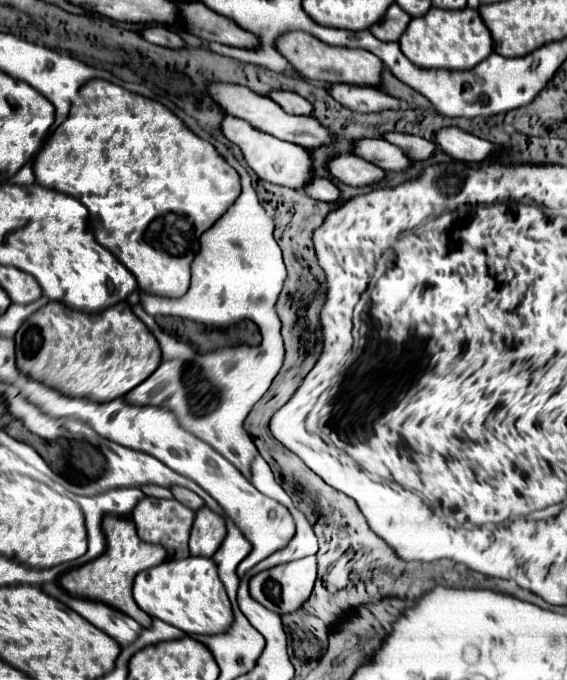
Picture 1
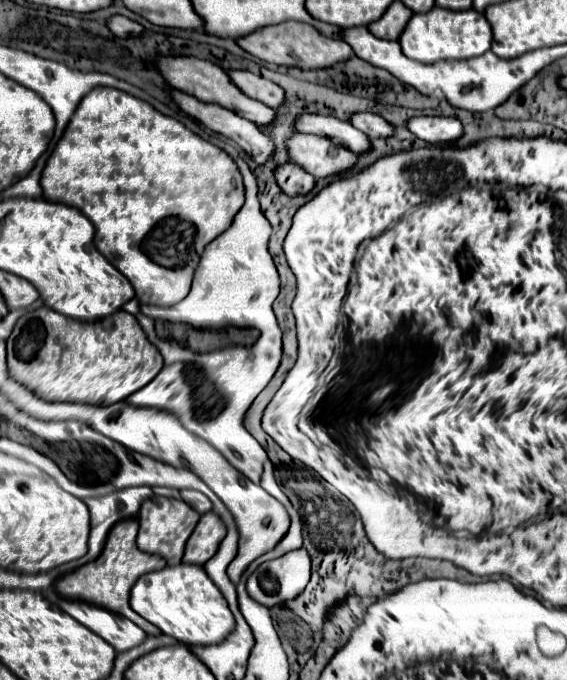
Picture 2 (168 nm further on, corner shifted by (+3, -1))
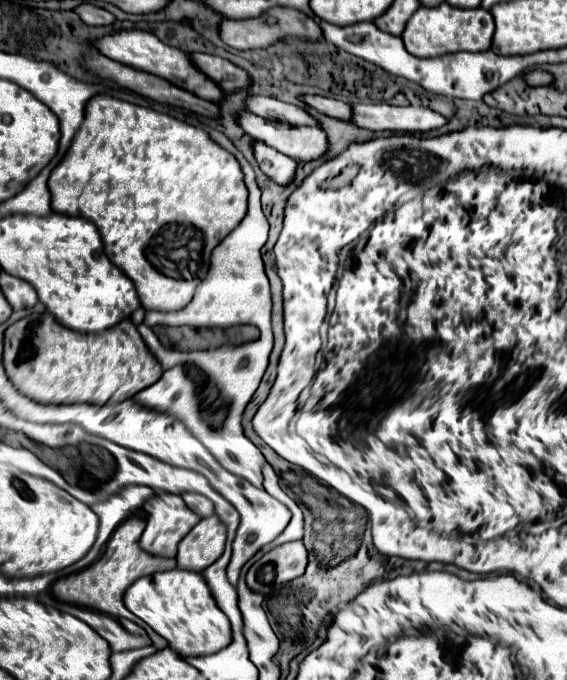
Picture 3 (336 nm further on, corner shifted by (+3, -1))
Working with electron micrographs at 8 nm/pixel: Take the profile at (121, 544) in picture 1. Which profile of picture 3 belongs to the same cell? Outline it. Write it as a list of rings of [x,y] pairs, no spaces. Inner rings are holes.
[[[128,518],[124,520],[124,524],[120,524],[120,528],[116,528],[116,532],[110,536],[104,554],[90,564],[88,568],[70,574],[66,578],[60,578],[52,584],[52,592],[58,600],[68,602],[68,604],[78,604],[78,606],[86,606],[104,614],[110,614],[114,618],[128,618],[140,626],[146,626],[140,618],[136,618],[126,606],[124,606],[124,592],[126,588],[136,582],[142,576],[154,574],[154,572],[162,572],[162,570],[172,570],[176,568],[176,560],[170,558],[160,558],[160,556],[152,556],[148,552],[144,552],[138,544],[142,530],[144,530],[144,520],[142,518]]]

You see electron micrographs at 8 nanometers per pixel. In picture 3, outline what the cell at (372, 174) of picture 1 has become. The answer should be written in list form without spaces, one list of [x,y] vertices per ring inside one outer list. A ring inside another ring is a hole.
[[[252,112],[240,114],[240,126],[254,140],[268,144],[270,148],[294,158],[296,162],[318,160],[328,150],[328,138],[322,128],[290,126],[276,120],[264,120]]]

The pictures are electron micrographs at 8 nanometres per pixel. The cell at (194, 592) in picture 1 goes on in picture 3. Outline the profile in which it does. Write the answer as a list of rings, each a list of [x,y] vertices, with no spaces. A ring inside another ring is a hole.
[[[174,568],[168,572],[156,572],[136,580],[126,596],[124,604],[140,620],[144,620],[152,630],[168,640],[170,648],[182,658],[188,656],[208,656],[230,644],[230,620],[218,608],[212,592],[200,572]]]

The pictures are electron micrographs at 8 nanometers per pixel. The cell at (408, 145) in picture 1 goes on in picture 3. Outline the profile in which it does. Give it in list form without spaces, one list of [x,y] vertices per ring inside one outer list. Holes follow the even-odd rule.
[[[302,96],[302,100],[326,116],[332,116],[332,118],[338,118],[344,122],[348,122],[352,118],[352,108],[342,100],[324,98],[324,96]]]

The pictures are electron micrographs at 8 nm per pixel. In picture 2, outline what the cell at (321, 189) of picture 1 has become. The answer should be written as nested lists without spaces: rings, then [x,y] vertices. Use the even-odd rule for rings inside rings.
[[[286,162],[286,164],[276,166],[274,176],[276,176],[276,182],[282,188],[282,192],[286,192],[288,196],[308,194],[314,188],[314,176],[304,172],[304,168],[300,168],[294,162]]]

